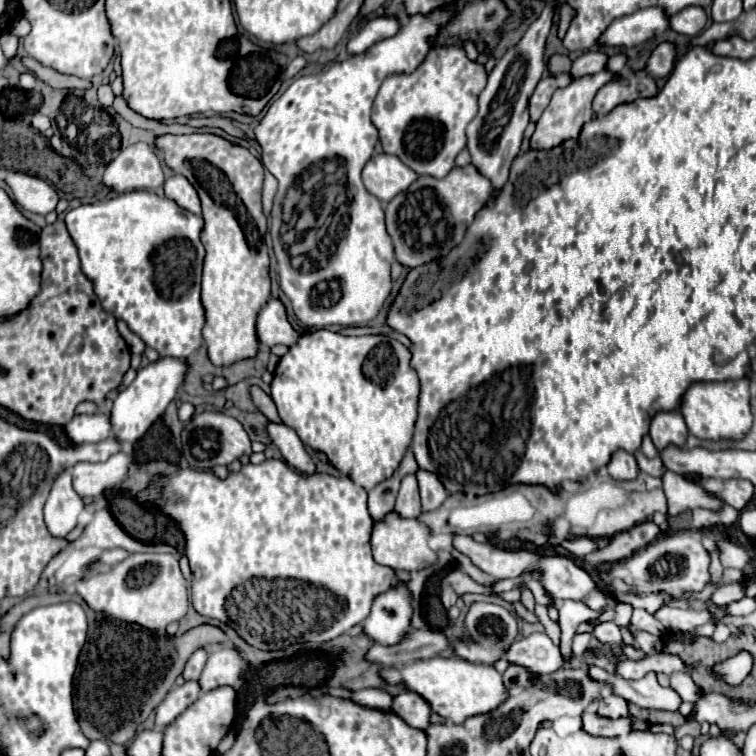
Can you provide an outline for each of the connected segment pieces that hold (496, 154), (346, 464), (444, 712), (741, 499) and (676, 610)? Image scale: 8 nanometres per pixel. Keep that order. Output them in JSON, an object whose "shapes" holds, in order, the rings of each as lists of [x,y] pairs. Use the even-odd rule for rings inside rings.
{"shapes":[[[[550,3],[540,13],[540,17],[528,27],[524,37],[496,61],[496,67],[488,75],[488,83],[486,83],[484,91],[480,93],[480,101],[478,101],[480,111],[466,129],[468,151],[472,155],[472,163],[492,183],[492,201],[498,199],[502,185],[508,181],[510,165],[520,151],[524,129],[530,123],[528,99],[534,93],[534,87],[538,85],[538,81],[542,79],[542,73],[546,69],[544,43],[546,43],[550,25],[552,25],[552,7],[554,7],[554,3]]],[[[316,329],[312,333],[304,333],[280,359],[270,385],[270,395],[284,425],[292,427],[304,445],[322,451],[340,473],[370,491],[394,473],[412,441],[420,385],[410,359],[410,349],[390,337],[350,337],[328,329]]],[[[458,657],[420,659],[420,661],[414,661],[412,665],[382,669],[382,677],[388,683],[404,681],[412,691],[420,693],[430,703],[434,713],[442,715],[444,719],[450,719],[452,723],[460,723],[474,715],[490,713],[490,711],[498,709],[500,703],[508,697],[508,687],[504,685],[502,673],[498,673],[494,667],[472,665]]],[[[704,479],[704,489],[710,493],[716,493],[722,501],[732,505],[734,509],[742,511],[748,501],[754,497],[754,485],[750,481],[730,479],[730,481],[716,481],[716,479]]],[[[666,605],[664,609],[660,609],[660,613],[656,613],[656,619],[664,623],[664,627],[672,633],[686,633],[704,623],[718,623],[708,609],[694,611],[680,605]]]]}

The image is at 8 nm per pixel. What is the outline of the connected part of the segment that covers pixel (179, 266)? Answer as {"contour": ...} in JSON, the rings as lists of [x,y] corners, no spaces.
{"contour":[[[130,191],[68,211],[66,227],[78,247],[80,261],[84,263],[82,271],[94,283],[94,291],[100,297],[104,311],[114,313],[116,319],[124,319],[130,331],[148,347],[154,347],[160,357],[188,359],[188,355],[200,347],[202,327],[206,323],[200,301],[200,279],[206,255],[200,241],[204,229],[204,219],[200,215],[178,207],[178,203],[168,197],[150,191]]]}

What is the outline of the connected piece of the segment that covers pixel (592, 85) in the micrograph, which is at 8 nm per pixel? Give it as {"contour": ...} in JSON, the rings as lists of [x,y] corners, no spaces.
{"contour":[[[600,71],[600,73],[588,75],[588,77],[582,77],[580,81],[572,81],[564,89],[556,89],[554,95],[552,95],[550,105],[542,113],[540,121],[536,123],[536,131],[534,131],[532,139],[530,139],[530,149],[538,149],[538,151],[544,149],[546,151],[546,149],[554,149],[554,147],[562,145],[568,139],[578,139],[584,123],[588,123],[592,119],[592,115],[594,115],[594,111],[592,111],[592,99],[594,99],[594,95],[612,77],[614,75],[608,73],[608,71]]]}

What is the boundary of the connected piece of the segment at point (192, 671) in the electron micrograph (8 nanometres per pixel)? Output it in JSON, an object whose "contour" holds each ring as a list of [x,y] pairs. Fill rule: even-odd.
{"contour":[[[196,649],[196,651],[190,655],[190,659],[186,661],[184,671],[182,671],[182,677],[184,677],[186,681],[188,681],[188,679],[198,679],[200,673],[202,673],[202,669],[204,669],[204,665],[206,665],[206,659],[208,659],[206,649]]]}

